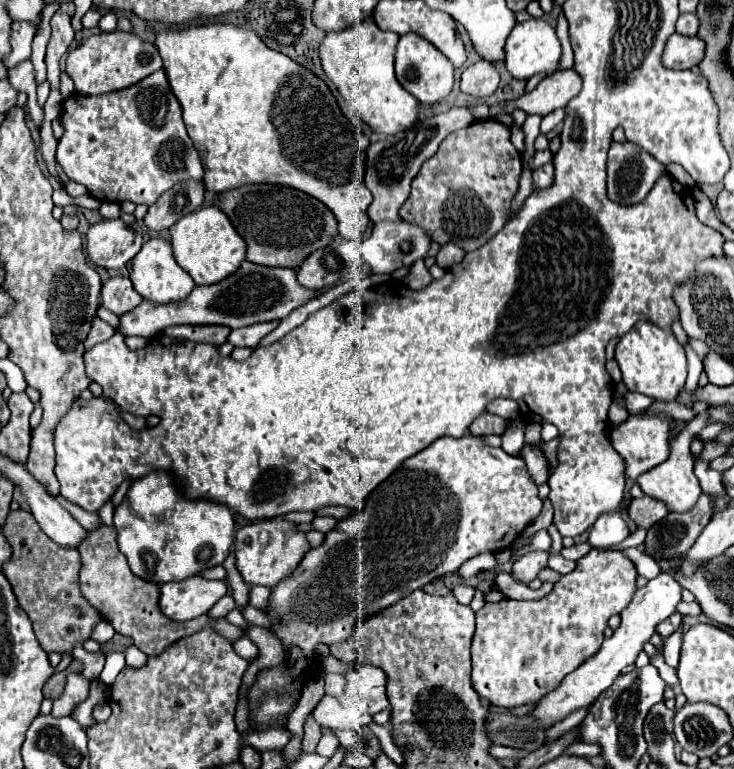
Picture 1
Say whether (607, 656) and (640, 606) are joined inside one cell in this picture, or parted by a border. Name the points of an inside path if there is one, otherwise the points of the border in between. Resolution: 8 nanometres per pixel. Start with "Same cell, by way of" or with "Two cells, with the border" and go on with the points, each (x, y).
Same cell, by way of (627, 637)

